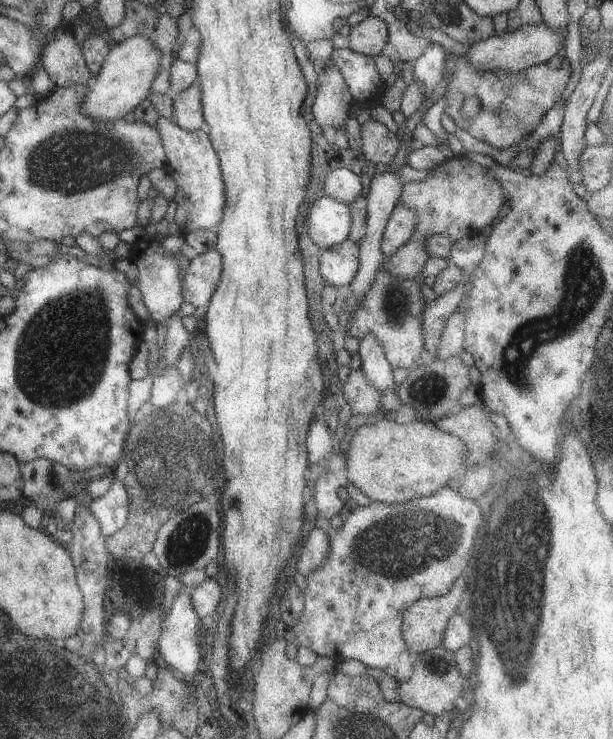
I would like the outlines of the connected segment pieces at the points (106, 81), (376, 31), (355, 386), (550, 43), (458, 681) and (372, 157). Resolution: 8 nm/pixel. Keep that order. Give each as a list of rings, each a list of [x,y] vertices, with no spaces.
[[[133,36],[119,44],[111,44],[99,74],[87,84],[89,90],[85,92],[81,112],[99,122],[121,120],[127,112],[135,110],[151,94],[151,86],[159,72],[161,58],[161,50],[149,38],[143,36]]]
[[[367,16],[365,20],[349,28],[347,50],[375,58],[381,54],[381,48],[387,44],[387,38],[389,38],[387,24],[381,18]]]
[[[359,368],[349,372],[349,376],[343,384],[343,398],[349,404],[351,414],[355,414],[355,416],[367,414],[369,418],[375,416],[381,410],[379,396],[381,394],[373,386],[369,386],[369,382],[365,380],[365,376]]]
[[[537,24],[537,26],[521,26],[517,30],[507,30],[501,36],[491,36],[485,42],[477,42],[467,50],[467,60],[475,70],[515,70],[515,72],[523,72],[527,68],[539,66],[539,64],[547,64],[547,60],[551,56],[555,56],[559,52],[563,44],[563,36],[555,30],[551,30],[547,24]]]
[[[441,646],[431,650],[431,652],[425,652],[423,656],[415,656],[415,666],[413,666],[413,674],[409,680],[405,682],[399,682],[399,698],[401,698],[401,704],[407,704],[415,710],[423,710],[425,714],[431,714],[431,716],[441,716],[443,712],[449,712],[455,708],[455,702],[463,696],[467,684],[471,682],[469,678],[465,678],[459,668],[457,668],[457,662],[453,658],[455,652],[451,650],[443,650]]]
[[[371,118],[365,124],[361,124],[359,136],[361,136],[359,152],[375,166],[391,164],[393,158],[397,156],[397,152],[403,150],[401,138],[397,134],[389,132],[387,126],[383,126],[381,122],[375,122]]]

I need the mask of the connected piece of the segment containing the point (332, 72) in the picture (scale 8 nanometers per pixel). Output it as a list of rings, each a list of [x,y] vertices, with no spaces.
[[[331,62],[325,64],[323,72],[317,74],[317,92],[311,104],[311,114],[321,126],[339,130],[349,118],[349,110],[353,106],[353,96],[347,92],[347,84],[339,72],[339,68]]]

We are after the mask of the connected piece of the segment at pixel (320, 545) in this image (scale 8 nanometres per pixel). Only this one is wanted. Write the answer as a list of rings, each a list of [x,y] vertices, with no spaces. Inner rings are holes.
[[[311,530],[301,546],[301,554],[297,558],[297,572],[301,576],[307,576],[311,570],[315,570],[319,564],[325,562],[329,554],[329,534],[325,530]]]

